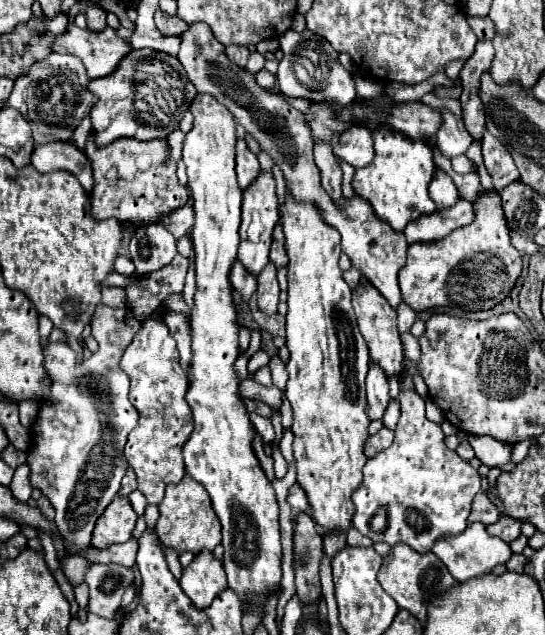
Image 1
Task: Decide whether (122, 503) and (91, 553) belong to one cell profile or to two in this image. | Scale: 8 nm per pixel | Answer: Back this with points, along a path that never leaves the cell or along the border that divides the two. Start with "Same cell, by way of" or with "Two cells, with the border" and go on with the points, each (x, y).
Two cells, with the border (91, 544), (94, 547), (103, 549), (107, 546), (116, 543), (126, 543), (126, 541), (129, 541), (131, 538), (133, 538)

